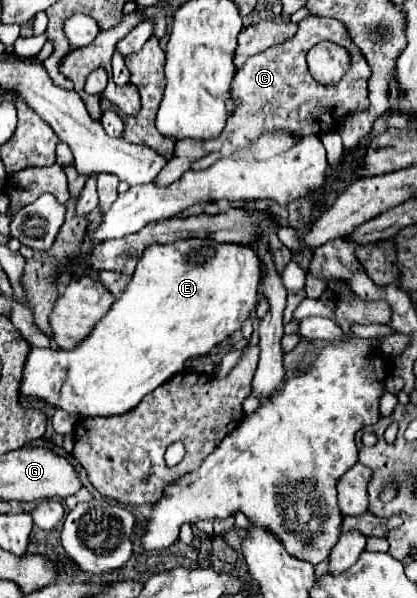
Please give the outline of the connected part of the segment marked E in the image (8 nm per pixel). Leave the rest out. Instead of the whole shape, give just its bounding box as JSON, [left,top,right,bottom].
[21,240,261,418]

